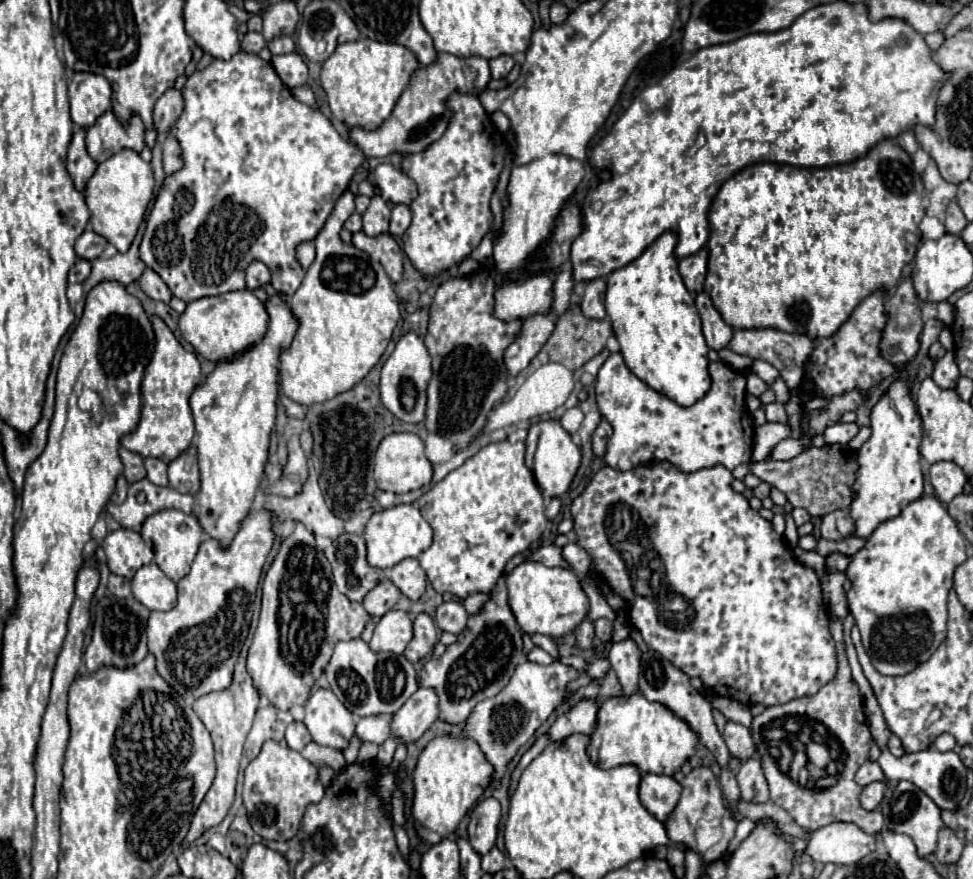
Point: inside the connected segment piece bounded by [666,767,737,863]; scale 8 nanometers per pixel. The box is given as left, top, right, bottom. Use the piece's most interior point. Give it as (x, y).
(702, 798)

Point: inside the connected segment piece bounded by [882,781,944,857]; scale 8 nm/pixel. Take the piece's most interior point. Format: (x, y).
(911, 811)

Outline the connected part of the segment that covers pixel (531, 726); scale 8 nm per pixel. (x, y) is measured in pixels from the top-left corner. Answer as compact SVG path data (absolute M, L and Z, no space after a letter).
M522 663L516 667L510 683L492 699L484 699L470 713L466 721L464 735L472 737L486 759L494 765L494 787L500 783L508 761L516 755L516 751L534 735L534 731L552 715L552 711L564 701L568 695L566 685L578 677L574 667L566 667L562 663L538 665L538 663Z

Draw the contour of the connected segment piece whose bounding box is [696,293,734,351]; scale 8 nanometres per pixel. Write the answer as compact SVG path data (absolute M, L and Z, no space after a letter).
M700 293L696 297L696 307L698 307L698 313L702 317L702 331L704 331L704 337L706 337L706 343L710 349L718 351L722 347L728 345L728 341L732 339L732 327L728 327L720 313L714 309L712 301L708 299L708 295Z

